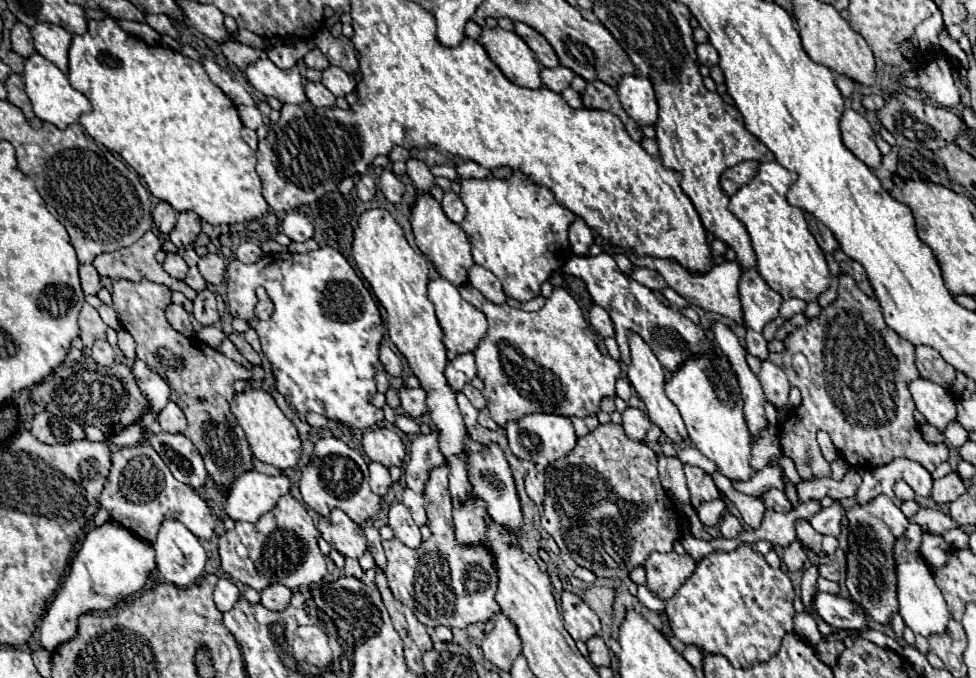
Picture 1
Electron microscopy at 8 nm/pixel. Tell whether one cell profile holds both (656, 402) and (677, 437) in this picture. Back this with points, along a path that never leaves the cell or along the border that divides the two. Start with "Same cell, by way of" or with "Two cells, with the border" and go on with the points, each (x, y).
Same cell, by way of (657, 413)

